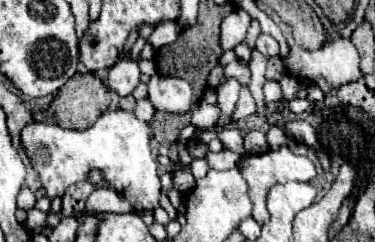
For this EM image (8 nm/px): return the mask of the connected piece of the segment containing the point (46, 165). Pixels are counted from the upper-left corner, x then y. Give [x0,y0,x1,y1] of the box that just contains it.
[20,110,160,214]

